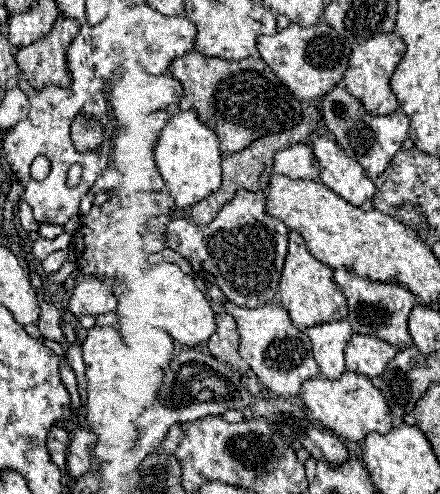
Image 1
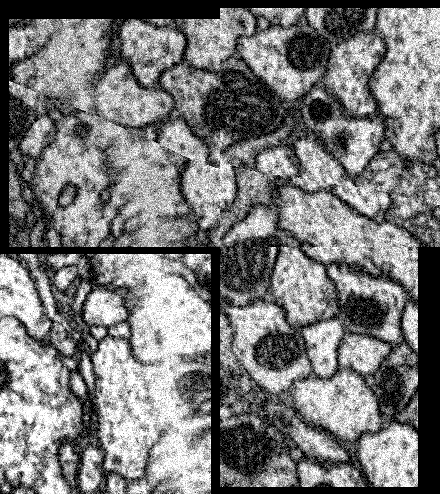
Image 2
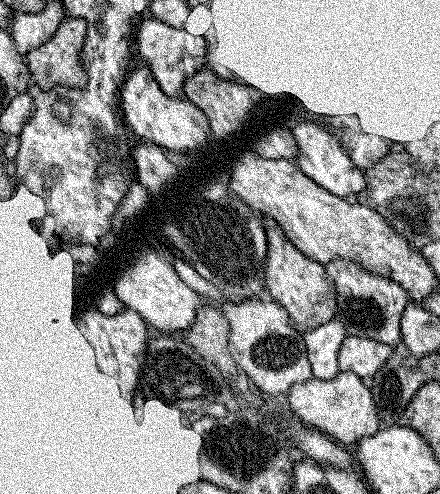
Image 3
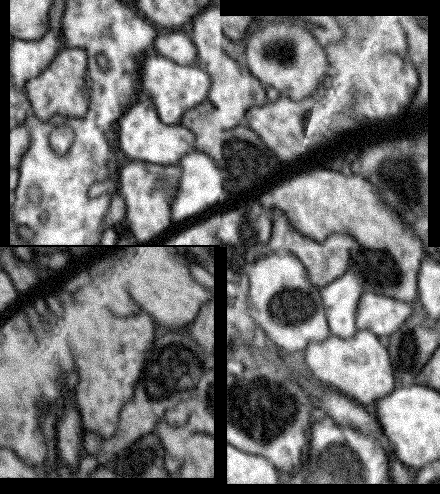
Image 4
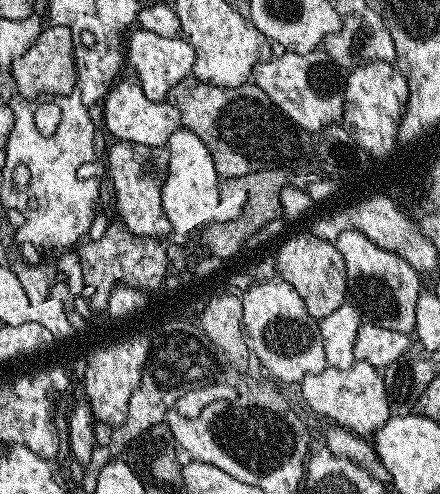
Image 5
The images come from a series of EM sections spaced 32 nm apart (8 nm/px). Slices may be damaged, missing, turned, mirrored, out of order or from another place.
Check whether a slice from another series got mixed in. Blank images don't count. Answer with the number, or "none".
none

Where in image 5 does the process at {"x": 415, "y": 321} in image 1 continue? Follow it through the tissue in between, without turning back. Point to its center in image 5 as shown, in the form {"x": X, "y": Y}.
{"x": 439, "y": 324}

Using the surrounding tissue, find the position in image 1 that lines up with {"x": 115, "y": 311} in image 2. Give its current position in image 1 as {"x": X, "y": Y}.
{"x": 104, "y": 298}

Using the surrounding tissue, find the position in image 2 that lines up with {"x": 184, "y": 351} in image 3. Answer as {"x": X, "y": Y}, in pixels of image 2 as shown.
{"x": 205, "y": 371}

